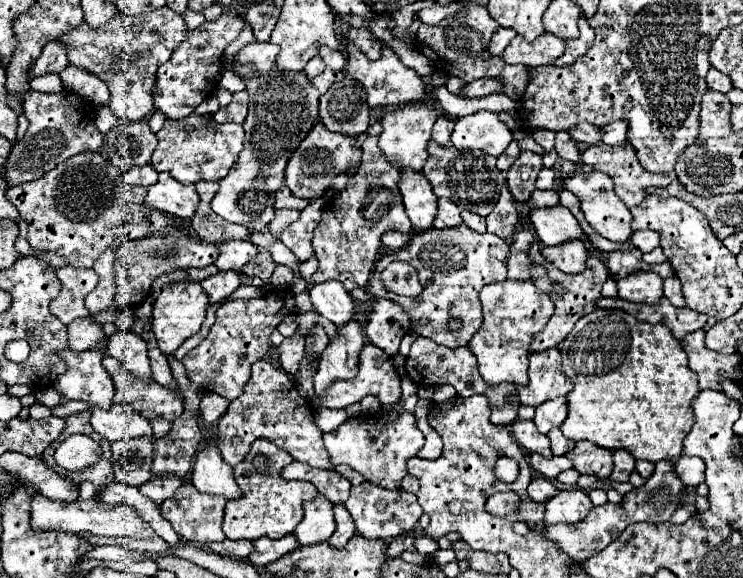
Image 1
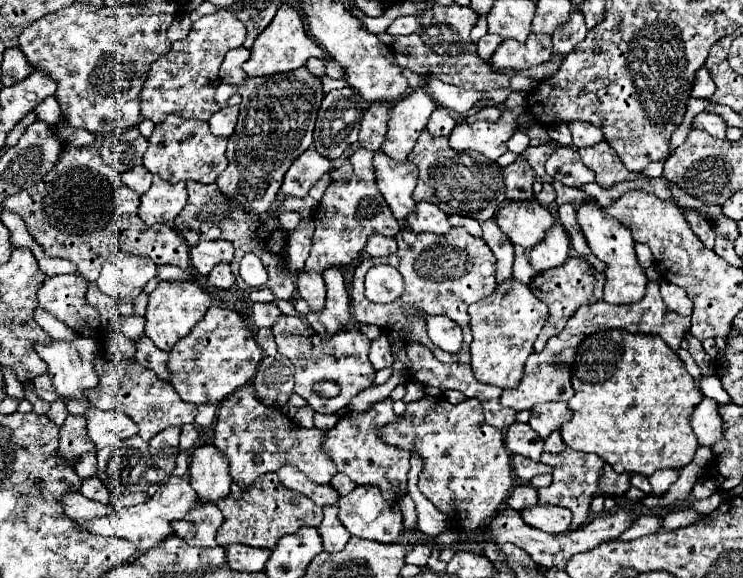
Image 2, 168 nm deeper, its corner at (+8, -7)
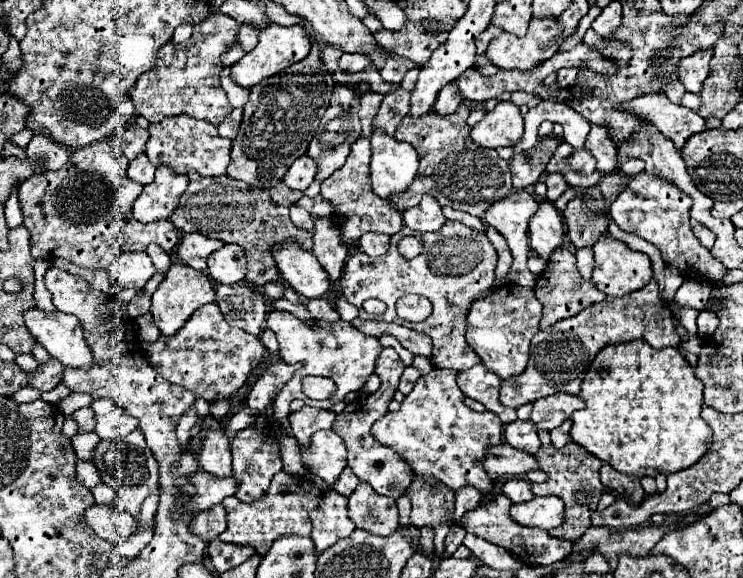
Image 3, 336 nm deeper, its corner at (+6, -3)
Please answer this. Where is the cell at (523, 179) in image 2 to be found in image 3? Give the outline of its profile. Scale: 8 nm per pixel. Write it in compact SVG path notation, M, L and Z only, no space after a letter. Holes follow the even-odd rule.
M539 139L539 143L525 151L525 153L517 153L511 161L509 161L509 167L511 167L511 175L513 175L513 187L515 189L525 189L529 185L535 185L539 175L545 171L545 165L547 161L551 159L553 151L557 149L561 141L559 139Z

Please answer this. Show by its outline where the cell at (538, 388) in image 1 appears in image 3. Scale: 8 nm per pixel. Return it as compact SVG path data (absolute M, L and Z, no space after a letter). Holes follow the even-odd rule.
M651 279L643 289L629 293L625 297L607 297L601 303L593 303L591 307L583 309L579 315L561 319L559 323L551 325L545 331L539 331L531 339L529 363L527 369L517 375L509 377L501 383L501 405L505 407L521 407L525 403L533 403L535 399L553 395L553 393L569 393L577 395L581 381L585 377L587 365L593 361L599 349L609 343L623 343L643 339L653 349L663 347L679 347L681 339L677 331L673 331L673 317L667 303L659 295L657 279Z

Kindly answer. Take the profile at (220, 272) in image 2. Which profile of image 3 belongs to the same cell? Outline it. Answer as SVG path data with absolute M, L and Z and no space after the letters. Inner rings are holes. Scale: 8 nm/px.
M225 245L219 251L215 251L209 259L209 275L217 281L217 283L239 283L245 279L247 273L247 263L245 263L245 255L243 249L239 245Z

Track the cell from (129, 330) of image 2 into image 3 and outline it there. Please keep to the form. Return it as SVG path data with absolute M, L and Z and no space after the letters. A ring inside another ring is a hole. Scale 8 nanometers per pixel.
M137 293L137 295L129 301L129 305L127 305L127 313L129 313L129 317L137 319L139 315L149 313L149 307L151 307L151 297L147 297L147 295L143 295L143 293Z

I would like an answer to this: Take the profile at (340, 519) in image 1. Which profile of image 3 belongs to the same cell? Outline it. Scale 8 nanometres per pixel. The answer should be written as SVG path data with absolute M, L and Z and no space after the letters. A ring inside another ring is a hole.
M327 491L321 497L319 507L311 511L311 523L311 539L319 553L329 549L339 539L349 537L355 529L355 523L347 517L347 497L337 495L335 491Z

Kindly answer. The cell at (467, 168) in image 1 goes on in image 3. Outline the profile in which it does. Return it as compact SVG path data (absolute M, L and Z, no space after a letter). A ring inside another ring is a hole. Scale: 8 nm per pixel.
M461 105L453 115L439 117L437 113L427 113L421 119L405 117L397 131L395 139L413 145L419 155L419 171L411 183L411 187L403 195L395 195L391 201L397 211L405 211L415 207L421 197L427 193L439 201L441 207L449 205L469 215L481 217L495 201L503 199L511 191L511 171L509 163L497 155L495 149L479 147L469 139L469 107Z

